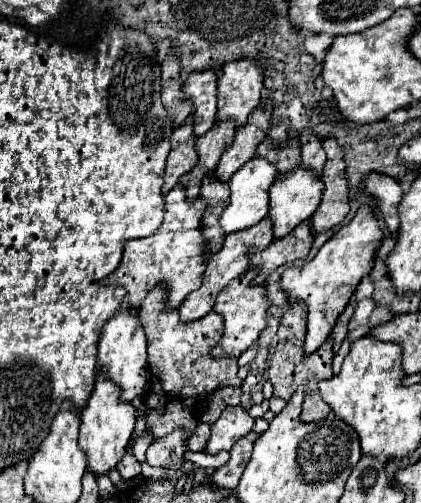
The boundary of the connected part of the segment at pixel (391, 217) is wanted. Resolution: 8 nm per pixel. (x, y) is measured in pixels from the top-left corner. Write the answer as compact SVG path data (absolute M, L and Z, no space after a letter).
M370 174L364 180L364 188L370 196L374 196L380 202L380 212L384 214L384 220L388 228L398 234L398 202L402 200L402 188L400 184L390 178L390 176L380 176L380 174Z

